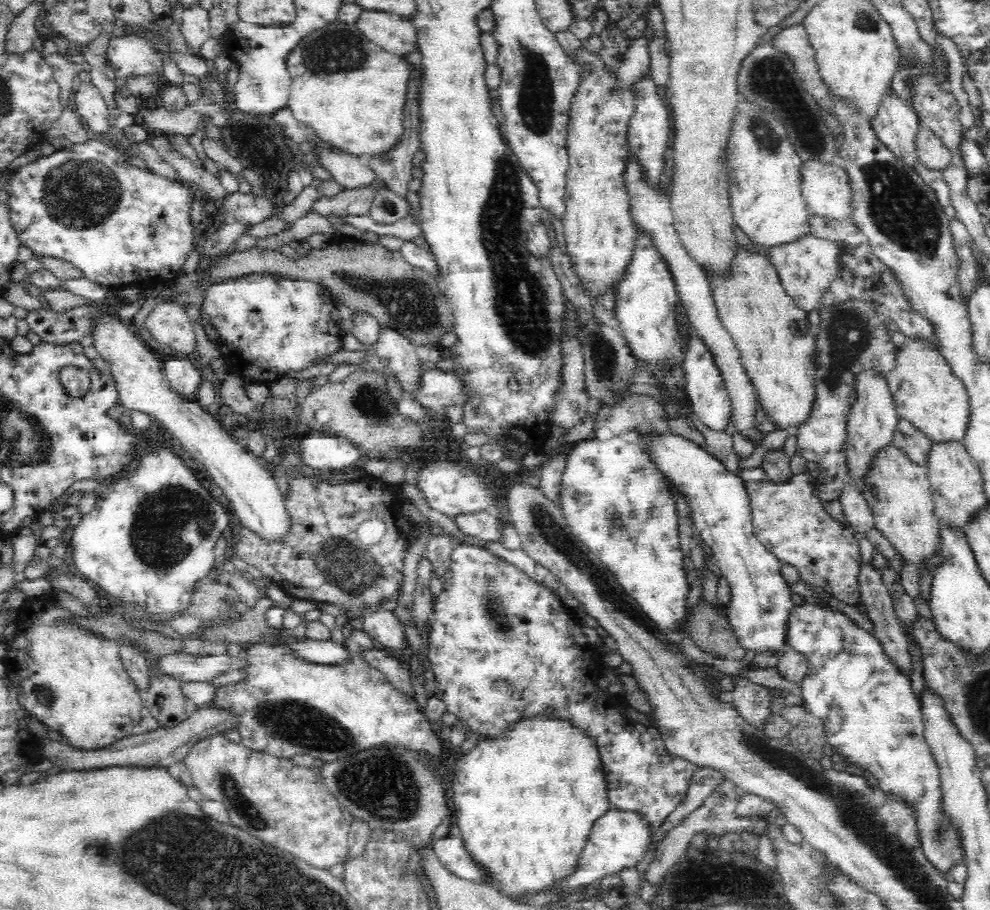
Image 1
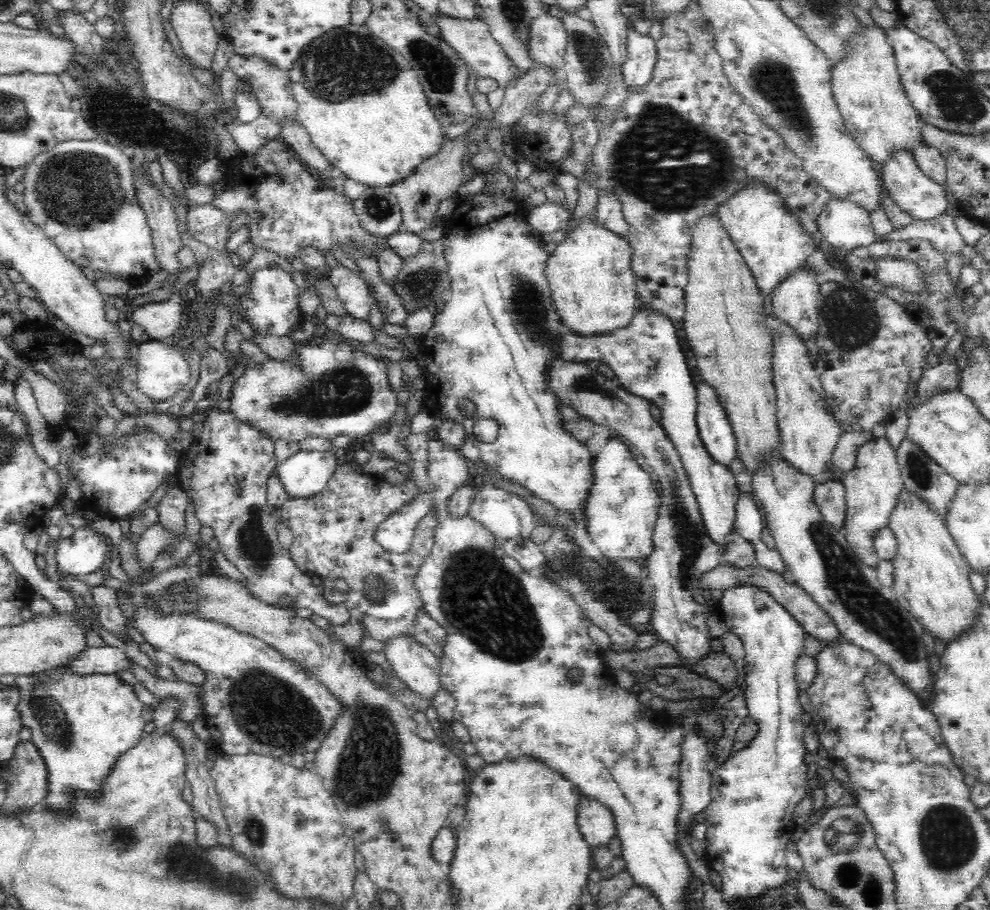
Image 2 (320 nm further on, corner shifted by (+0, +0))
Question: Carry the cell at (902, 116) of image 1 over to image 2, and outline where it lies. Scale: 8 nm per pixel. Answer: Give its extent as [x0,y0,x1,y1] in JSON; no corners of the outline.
[882,147,948,221]

